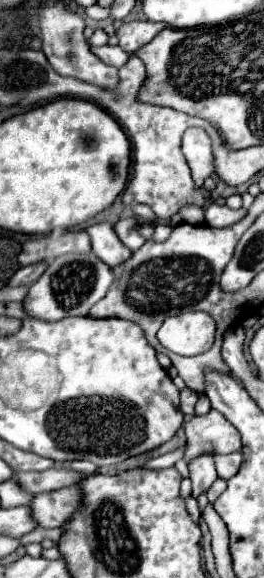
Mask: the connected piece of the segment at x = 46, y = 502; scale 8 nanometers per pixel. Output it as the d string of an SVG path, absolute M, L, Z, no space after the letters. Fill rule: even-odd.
M63 487L51 493L39 493L29 503L31 517L35 519L37 527L63 527L71 513L79 507L83 495L79 487Z

